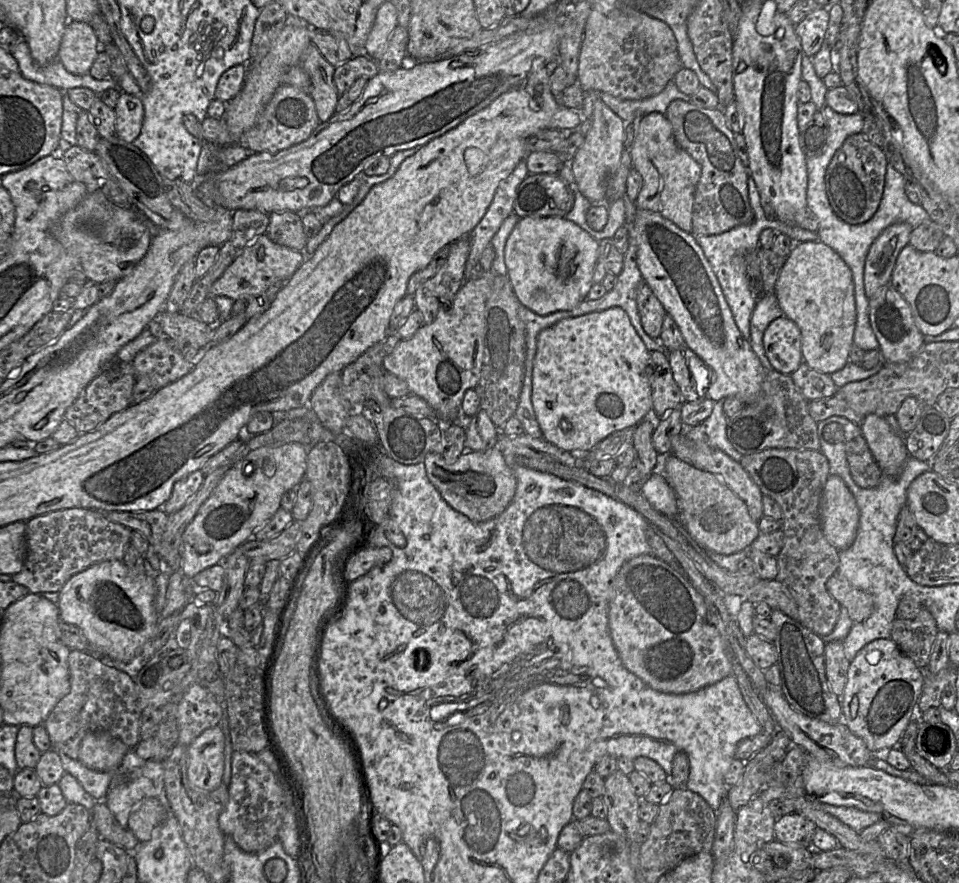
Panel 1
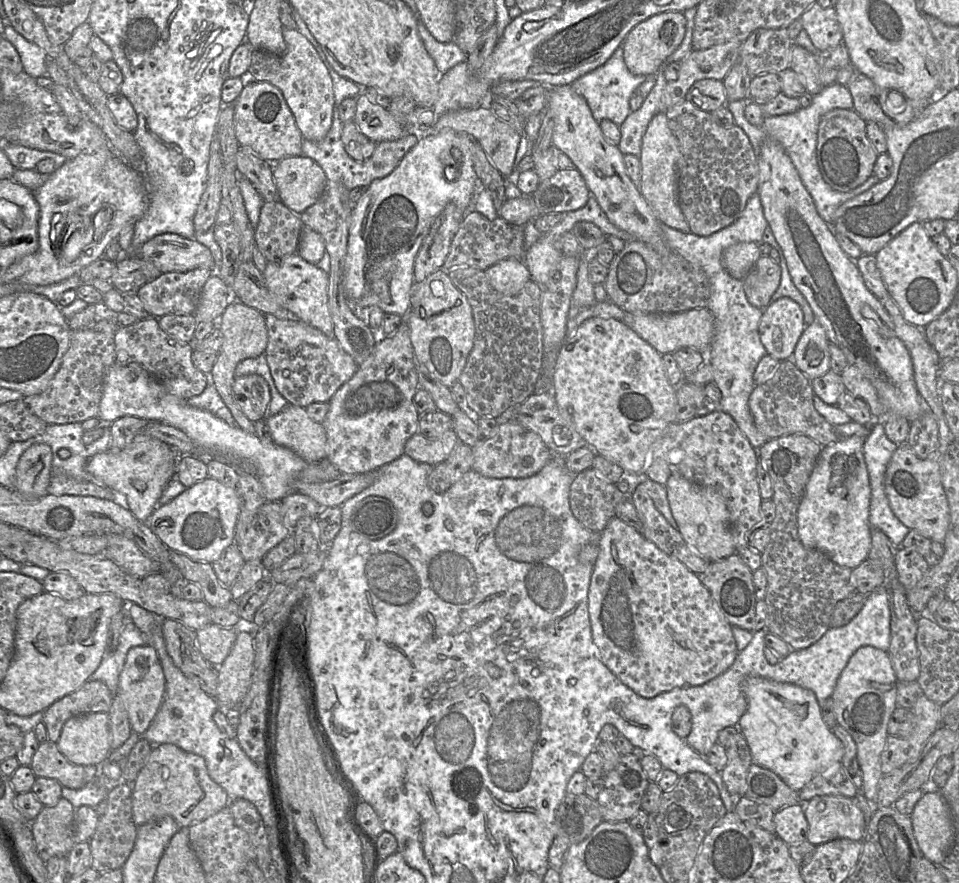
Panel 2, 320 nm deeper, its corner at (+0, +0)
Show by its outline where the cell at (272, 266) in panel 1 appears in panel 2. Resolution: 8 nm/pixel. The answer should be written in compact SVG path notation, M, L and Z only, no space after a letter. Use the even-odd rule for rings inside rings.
M294 253L277 262L268 262L262 275L269 292L282 307L292 312L300 321L320 330L328 337L334 337L328 304L329 277L326 271Z

